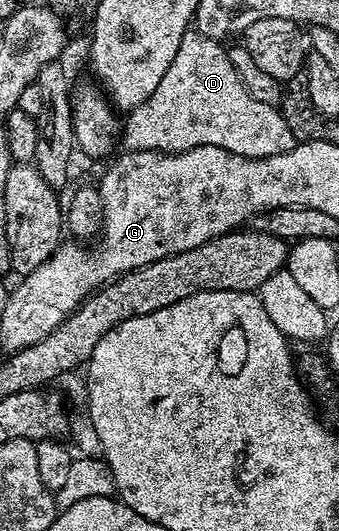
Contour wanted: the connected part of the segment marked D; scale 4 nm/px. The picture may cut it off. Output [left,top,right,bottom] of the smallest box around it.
[121,29,297,159]

